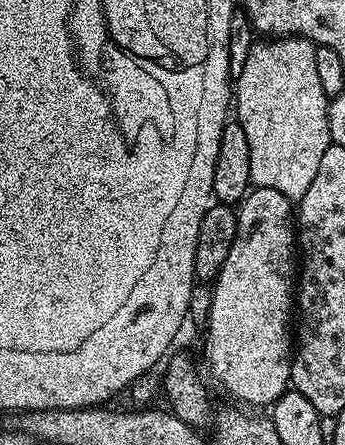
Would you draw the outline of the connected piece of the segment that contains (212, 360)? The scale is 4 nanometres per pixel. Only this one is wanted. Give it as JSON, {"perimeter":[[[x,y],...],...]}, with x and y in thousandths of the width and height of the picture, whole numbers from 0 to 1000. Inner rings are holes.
{"perimeter":[[[759,420],[757,425],[733,422],[722,431],[719,440],[696,454],[690,463],[690,476],[684,481],[684,499],[690,501],[690,521],[684,524],[684,535],[678,537],[678,555],[667,555],[667,573],[655,573],[655,591],[643,591],[643,609],[626,620],[620,638],[612,643],[617,658],[617,685],[609,690],[606,717],[597,728],[597,737],[588,742],[591,748],[591,811],[603,818],[603,838],[600,845],[629,856],[667,890],[675,892],[675,903],[693,906],[707,915],[730,915],[719,910],[765,910],[765,915],[783,915],[797,906],[826,879],[841,870],[841,858],[846,852],[846,807],[852,800],[852,643],[864,631],[864,515],[852,503],[852,461],[849,454],[838,452],[829,438],[817,438],[817,429],[794,429],[783,420]]]}

